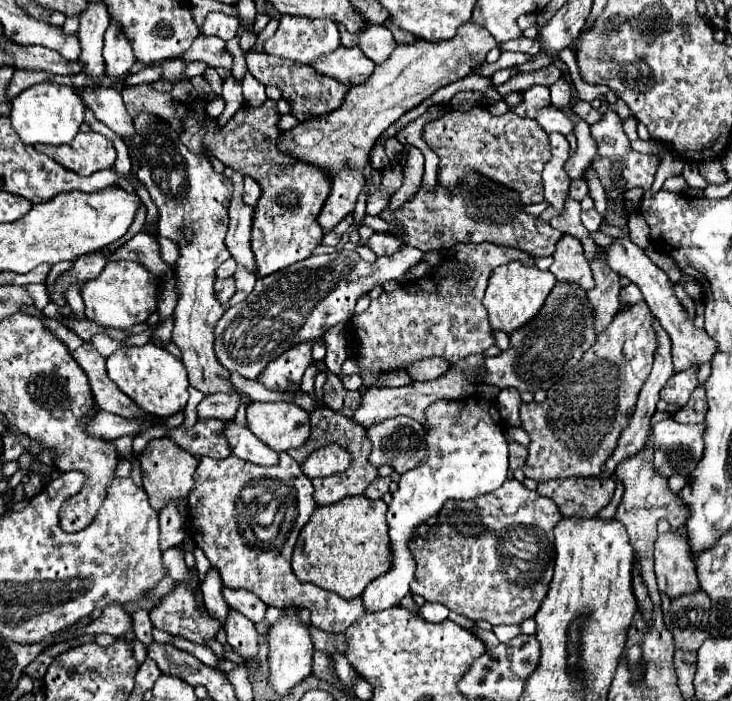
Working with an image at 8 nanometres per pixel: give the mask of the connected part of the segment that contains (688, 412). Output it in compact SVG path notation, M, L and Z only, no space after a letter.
M697 386L689 402L673 414L673 420L679 424L701 424L705 420L705 412L707 412L707 402L703 394L703 386Z

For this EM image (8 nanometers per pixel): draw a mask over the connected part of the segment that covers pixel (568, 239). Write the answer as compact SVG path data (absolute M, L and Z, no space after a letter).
M565 236L557 242L557 254L553 254L553 264L549 270L553 272L557 282L577 284L585 292L593 288L593 276L589 262L583 256L583 246L573 236Z

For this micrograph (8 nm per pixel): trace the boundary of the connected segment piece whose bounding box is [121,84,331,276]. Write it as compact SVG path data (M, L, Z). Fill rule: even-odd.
M151 84L125 86L121 96L131 116L141 112L159 116L179 132L181 142L189 150L205 156L209 154L221 160L225 166L251 176L261 186L261 198L255 206L251 230L251 248L255 254L257 276L267 276L299 260L305 260L321 244L323 230L319 230L315 218L331 194L331 176L319 170L319 166L299 162L297 158L291 158L291 154L283 154L279 150L277 140L283 136L283 130L279 128L281 114L277 112L275 100L267 98L257 108L243 104L221 128L217 118L211 118L205 108L177 102L171 92L159 92Z

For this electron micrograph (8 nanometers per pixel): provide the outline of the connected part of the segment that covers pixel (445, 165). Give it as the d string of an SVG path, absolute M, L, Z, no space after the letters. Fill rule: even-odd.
M471 106L471 110L451 108L423 126L423 140L441 160L437 182L443 188L455 188L467 174L477 172L515 190L523 204L543 202L541 172L551 158L551 146L547 132L535 120L521 118L513 110L495 116L485 106Z

